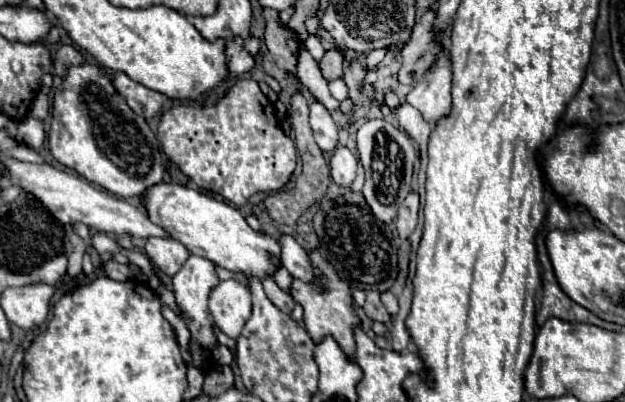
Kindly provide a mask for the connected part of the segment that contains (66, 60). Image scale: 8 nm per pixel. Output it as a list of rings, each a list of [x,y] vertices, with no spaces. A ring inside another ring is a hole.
[[[60,46],[60,48],[56,50],[56,56],[54,56],[52,74],[54,74],[54,76],[64,76],[68,66],[82,64],[82,62],[84,62],[84,58],[82,58],[82,54],[80,54],[74,46]]]

